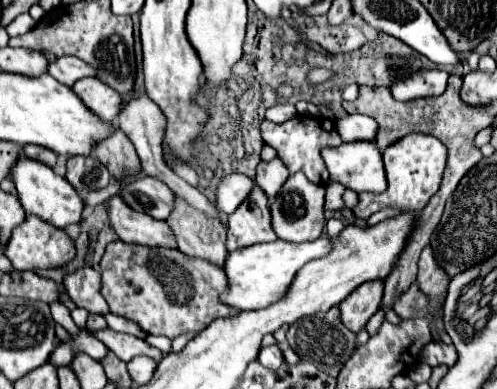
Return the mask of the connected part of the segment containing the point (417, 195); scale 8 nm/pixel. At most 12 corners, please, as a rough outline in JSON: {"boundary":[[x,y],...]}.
{"boundary":[[412,132],[384,150],[388,188],[360,192],[368,220],[388,206],[422,210],[440,186],[446,150]]}

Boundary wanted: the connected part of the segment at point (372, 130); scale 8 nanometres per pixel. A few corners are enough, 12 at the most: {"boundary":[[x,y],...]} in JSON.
{"boundary":[[364,114],[336,120],[344,142],[374,140],[376,122]]}

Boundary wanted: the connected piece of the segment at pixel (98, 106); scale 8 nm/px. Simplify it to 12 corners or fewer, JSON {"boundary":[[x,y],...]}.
{"boundary":[[80,78],[72,90],[100,120],[112,122],[122,100],[98,78]]}

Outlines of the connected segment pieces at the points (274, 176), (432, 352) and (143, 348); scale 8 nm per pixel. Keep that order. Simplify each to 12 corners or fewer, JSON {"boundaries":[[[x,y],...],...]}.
{"boundaries":[[[278,156],[260,162],[256,184],[270,202],[288,180]],[[428,342],[420,360],[428,366],[454,366],[452,344]],[[112,328],[90,332],[122,362],[138,354],[156,362],[164,356],[146,340]]]}

